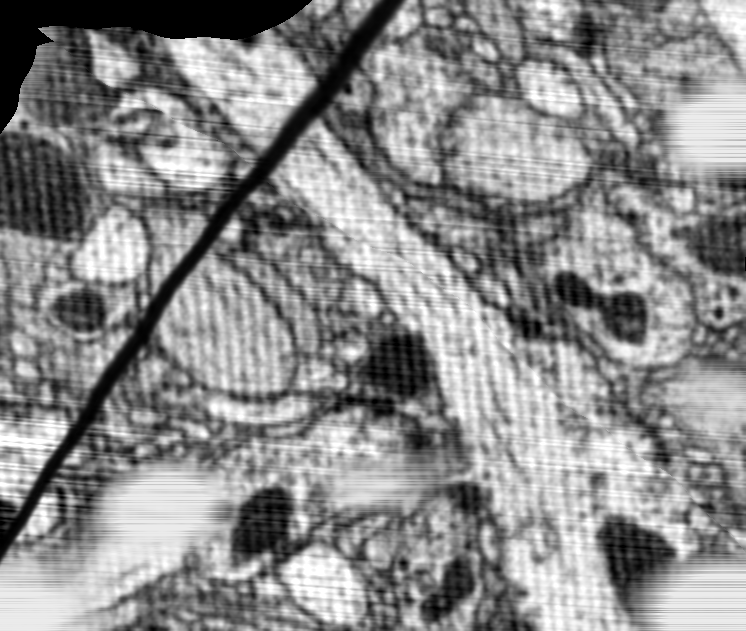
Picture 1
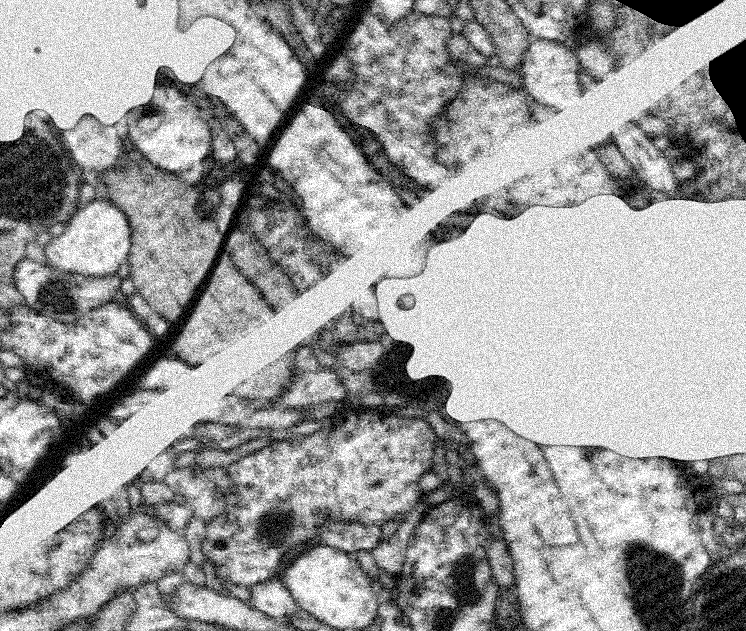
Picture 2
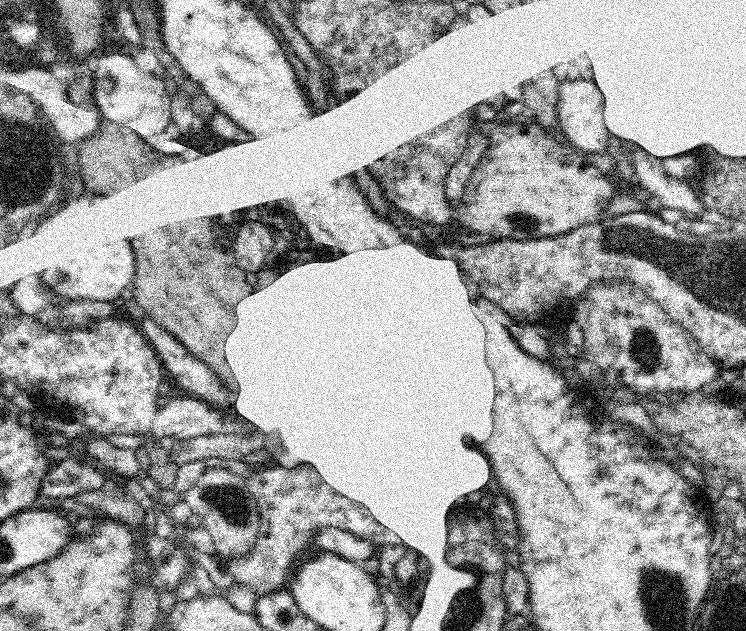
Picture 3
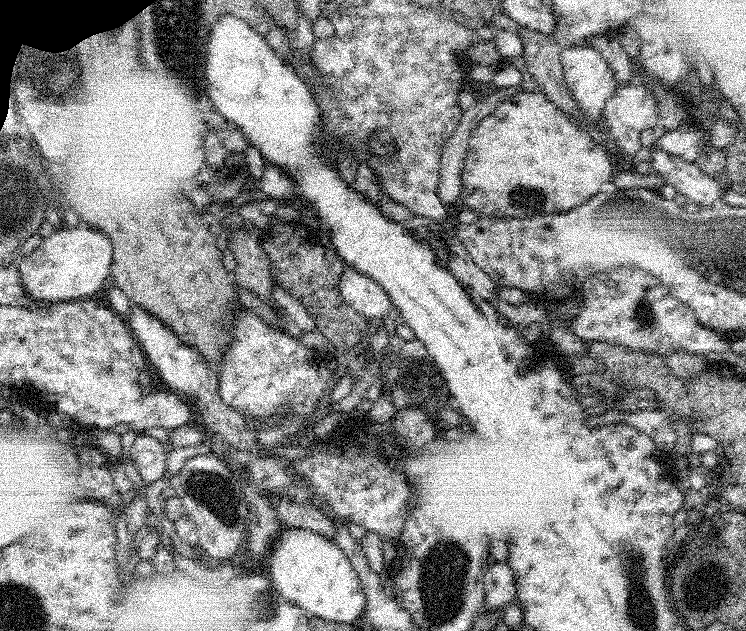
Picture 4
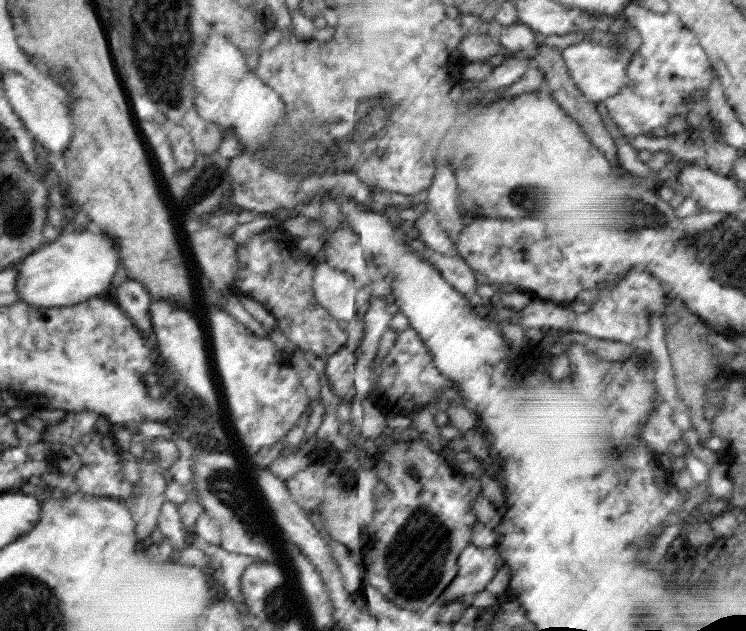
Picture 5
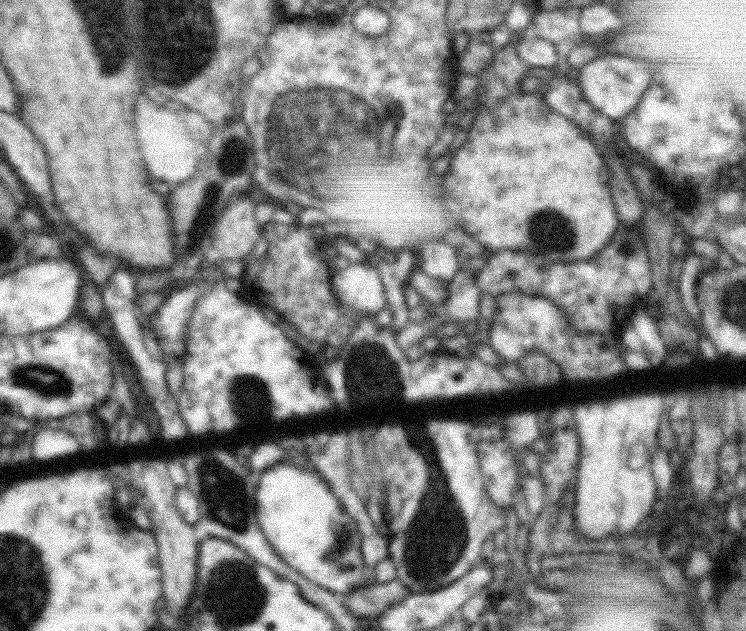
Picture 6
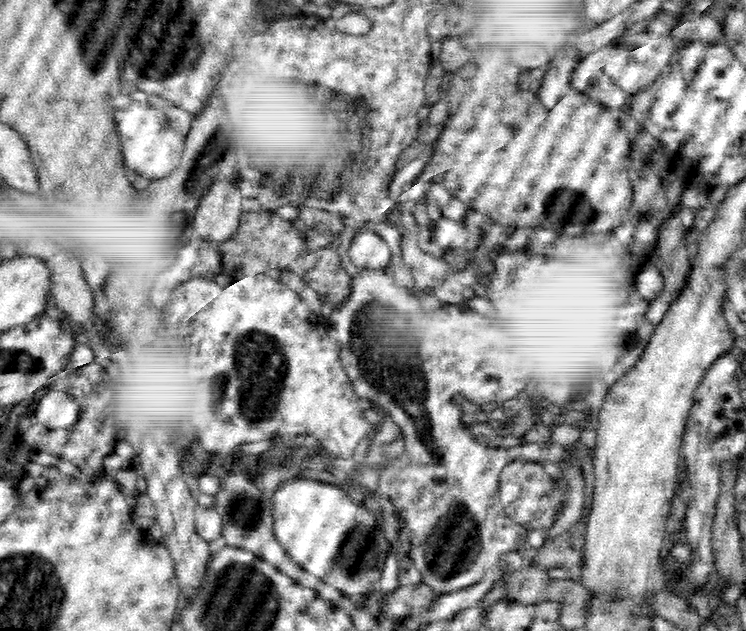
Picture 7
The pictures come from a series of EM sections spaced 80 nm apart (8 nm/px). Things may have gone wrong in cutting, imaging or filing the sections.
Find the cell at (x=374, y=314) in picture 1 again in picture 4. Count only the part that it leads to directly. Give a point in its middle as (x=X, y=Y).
(x=365, y=296)

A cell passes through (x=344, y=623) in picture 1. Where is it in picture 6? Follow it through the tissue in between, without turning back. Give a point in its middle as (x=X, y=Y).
(x=306, y=525)

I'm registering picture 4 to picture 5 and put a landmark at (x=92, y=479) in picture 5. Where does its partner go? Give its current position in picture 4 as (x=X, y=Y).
(x=83, y=481)

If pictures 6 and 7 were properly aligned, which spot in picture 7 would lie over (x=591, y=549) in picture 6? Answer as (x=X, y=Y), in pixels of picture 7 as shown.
(x=610, y=563)

